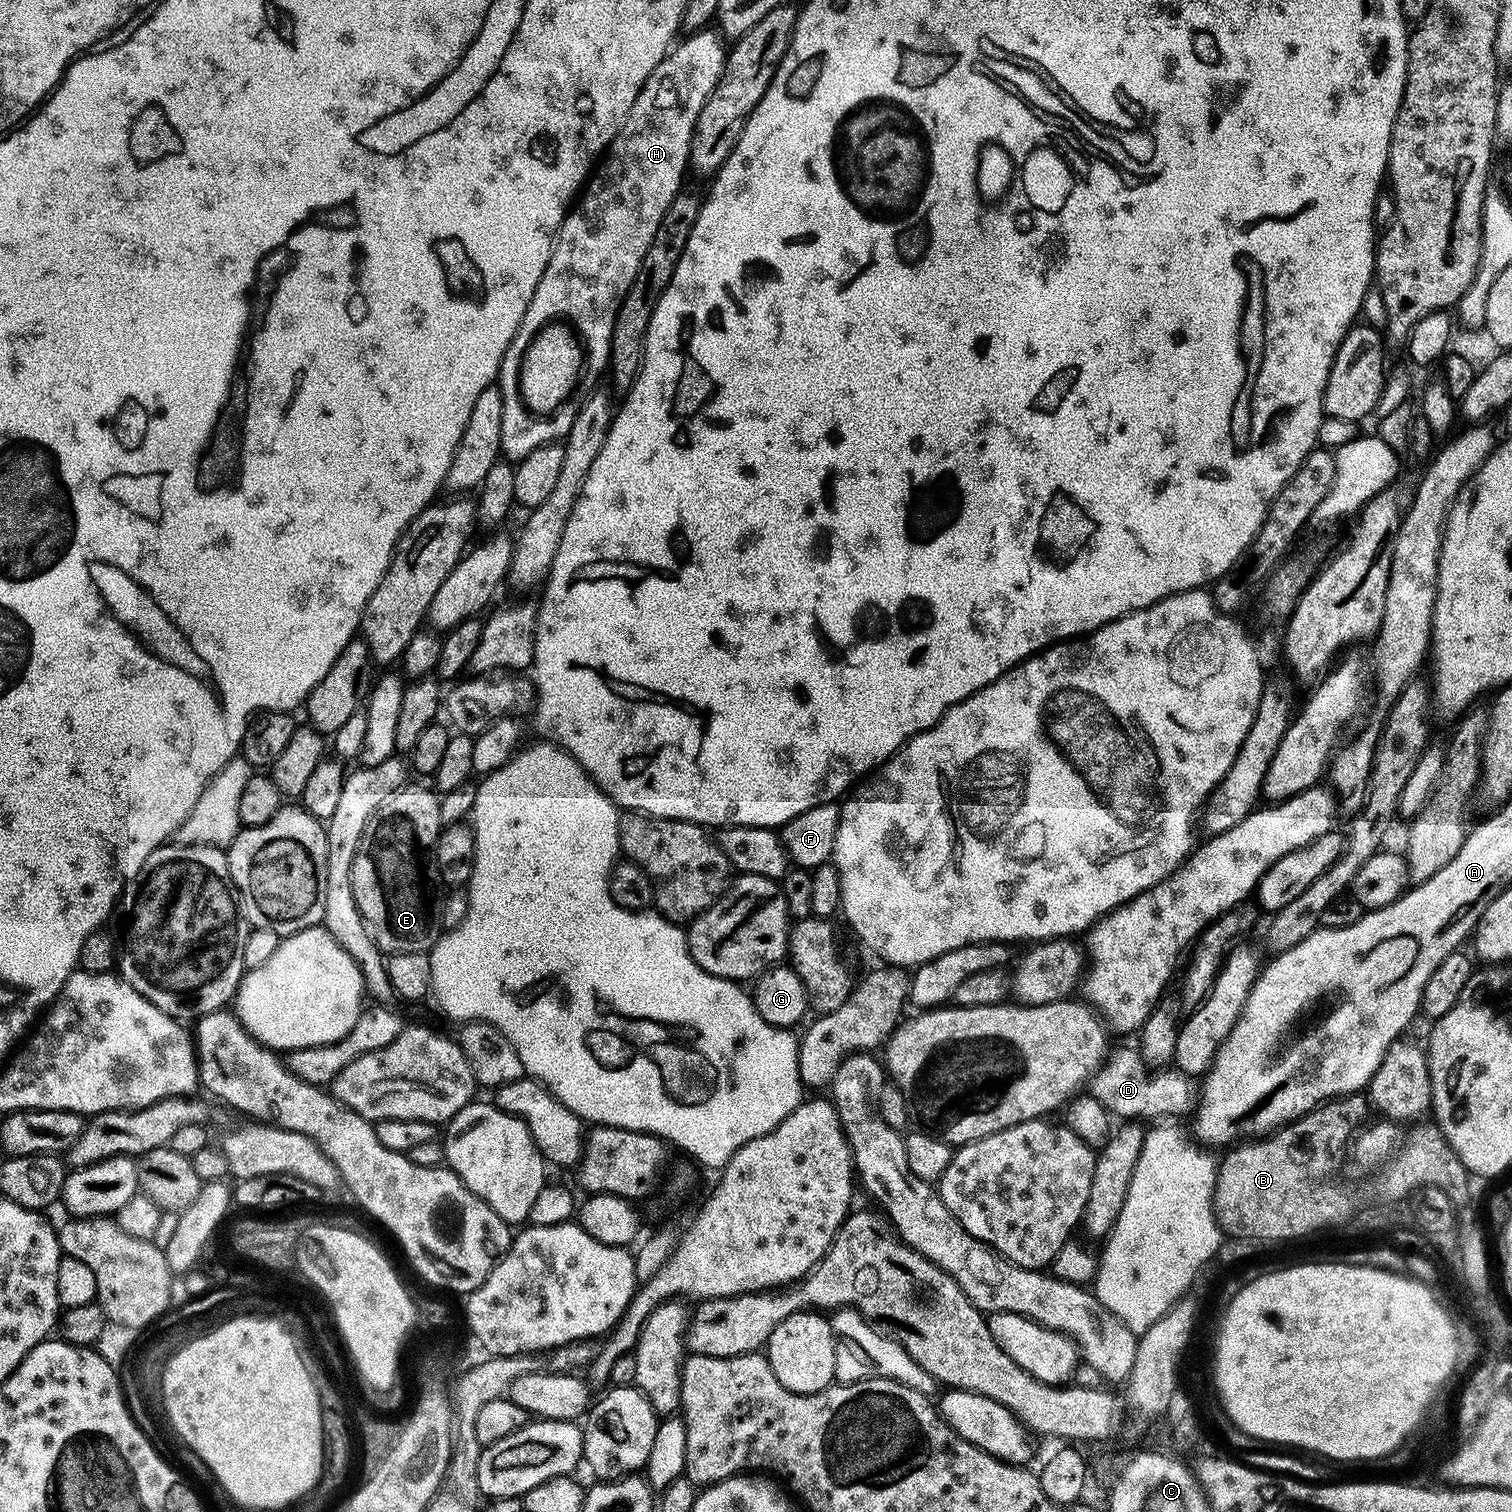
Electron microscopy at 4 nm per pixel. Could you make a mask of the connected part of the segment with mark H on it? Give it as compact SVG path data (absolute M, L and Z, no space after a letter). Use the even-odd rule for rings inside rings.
M701 30L685 35L679 43L669 51L658 66L646 78L638 98L634 98L634 106L630 106L630 114L626 114L626 122L618 130L618 134L608 145L594 175L587 181L574 207L564 217L560 228L556 232L556 239L552 241L550 262L546 262L546 270L534 290L534 298L530 298L530 306L526 306L526 314L522 314L522 322L506 350L500 363L498 387L502 394L502 442L500 451L509 461L519 462L530 454L530 450L538 450L538 446L555 444L563 441L570 426L574 426L574 418L578 418L578 410L582 402L601 383L606 369L609 367L608 355L614 322L618 314L618 306L622 298L630 290L634 282L634 274L638 274L638 266L642 266L642 258L646 258L646 250L650 250L650 242L654 242L654 234L658 234L658 226L674 198L682 191L680 183L684 180L684 171L689 171L688 155L690 154L690 138L694 134L694 126L702 106L710 98L714 86L720 81L724 72L724 57L726 44L719 31ZM550 316L570 316L582 330L584 338L590 346L590 374L588 384L582 388L576 404L564 408L554 424L534 422L522 410L516 398L516 366L518 356L524 344L536 344L530 338L540 338L534 334L536 326Z

